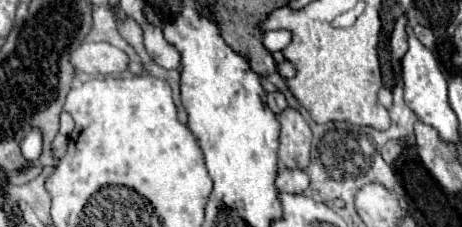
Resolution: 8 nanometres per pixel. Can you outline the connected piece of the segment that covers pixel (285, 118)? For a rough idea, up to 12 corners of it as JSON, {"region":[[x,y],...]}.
{"region":[[300,112],[280,116],[282,166],[310,166],[312,130]]}

